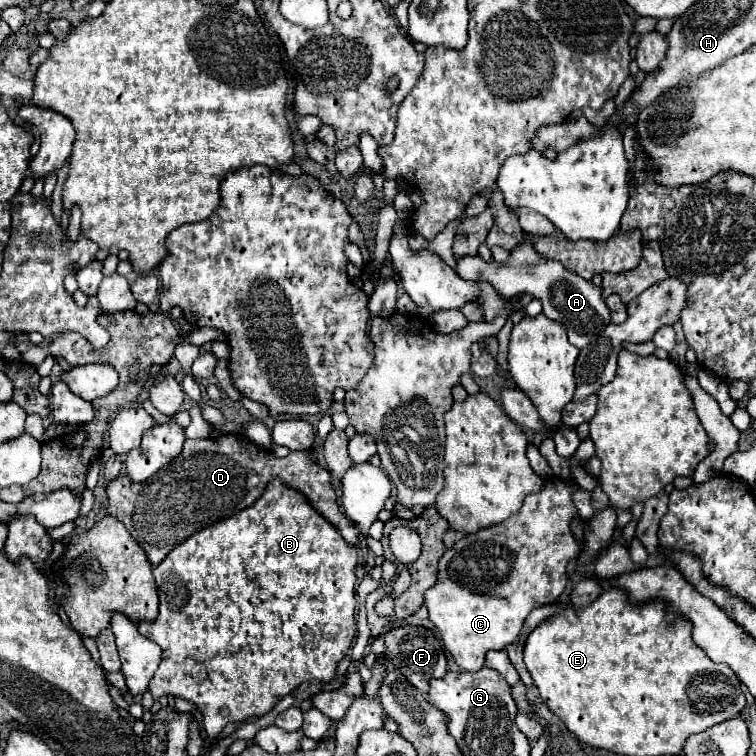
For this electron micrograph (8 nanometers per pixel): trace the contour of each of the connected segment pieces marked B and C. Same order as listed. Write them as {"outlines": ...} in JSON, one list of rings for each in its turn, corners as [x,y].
{"outlines":[[[[273,478],[263,496],[247,510],[235,514],[233,518],[221,520],[191,538],[187,538],[183,544],[179,544],[171,554],[167,556],[165,562],[153,568],[155,580],[157,580],[157,590],[159,590],[159,616],[151,622],[143,620],[137,622],[139,632],[153,642],[161,646],[161,664],[155,670],[155,676],[149,682],[149,692],[153,700],[161,700],[163,696],[173,696],[173,698],[183,698],[189,700],[197,706],[197,710],[205,716],[205,728],[211,738],[215,738],[225,724],[229,722],[245,722],[253,716],[265,716],[273,706],[287,694],[291,694],[299,684],[307,680],[319,680],[319,682],[331,682],[337,670],[339,660],[347,654],[355,640],[355,564],[357,564],[357,550],[349,546],[335,526],[331,526],[313,506],[309,500],[299,494],[297,490],[287,488],[279,478]]],[[[555,476],[545,478],[545,482],[547,488],[525,498],[519,514],[507,518],[507,522],[501,522],[499,526],[463,536],[439,560],[439,580],[431,590],[427,590],[425,606],[429,610],[429,620],[441,632],[445,648],[465,672],[481,670],[489,650],[503,650],[519,636],[521,626],[533,608],[555,604],[565,590],[567,562],[579,552],[579,542],[573,538],[569,528],[571,520],[577,516],[577,508],[571,500],[571,486],[563,484]]]]}

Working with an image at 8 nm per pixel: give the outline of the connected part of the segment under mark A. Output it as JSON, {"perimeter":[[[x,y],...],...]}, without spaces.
{"perimeter":[[[523,240],[519,246],[515,246],[509,254],[509,260],[503,264],[495,260],[485,262],[481,256],[459,258],[455,272],[465,280],[479,280],[491,284],[503,298],[513,298],[525,292],[531,294],[533,298],[539,298],[543,302],[543,314],[551,320],[565,324],[569,332],[569,342],[575,344],[577,348],[585,348],[611,322],[609,310],[601,296],[601,288],[565,270],[559,262],[537,254],[531,240]]]}

